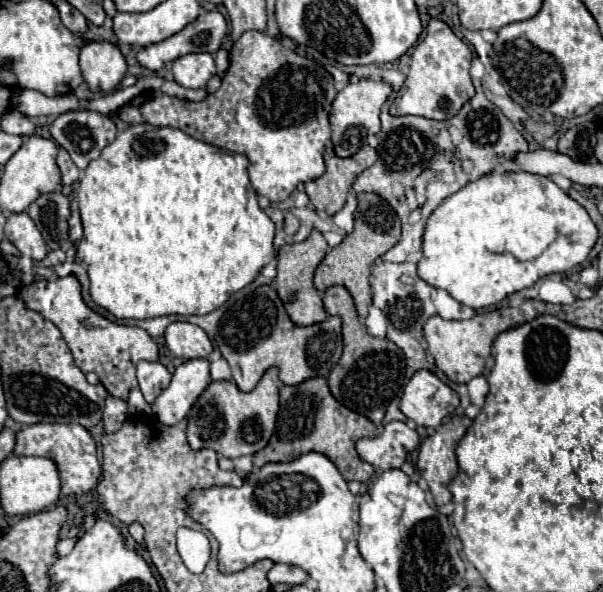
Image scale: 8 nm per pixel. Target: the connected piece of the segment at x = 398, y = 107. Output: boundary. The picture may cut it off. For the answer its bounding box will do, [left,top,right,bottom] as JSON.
[391,19,475,119]

